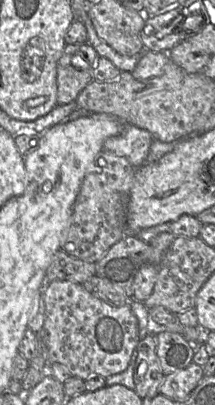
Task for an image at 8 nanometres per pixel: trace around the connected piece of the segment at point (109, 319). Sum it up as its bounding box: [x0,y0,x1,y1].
[44,280,140,381]

